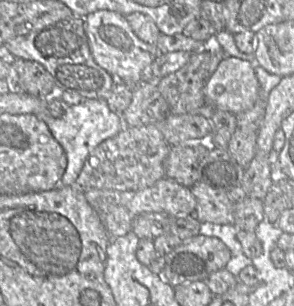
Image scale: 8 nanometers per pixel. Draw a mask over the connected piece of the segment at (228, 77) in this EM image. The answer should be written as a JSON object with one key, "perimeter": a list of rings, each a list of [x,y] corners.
{"perimeter":[[[224,56],[205,85],[205,96],[211,109],[237,115],[259,102],[262,93],[249,61]]]}

